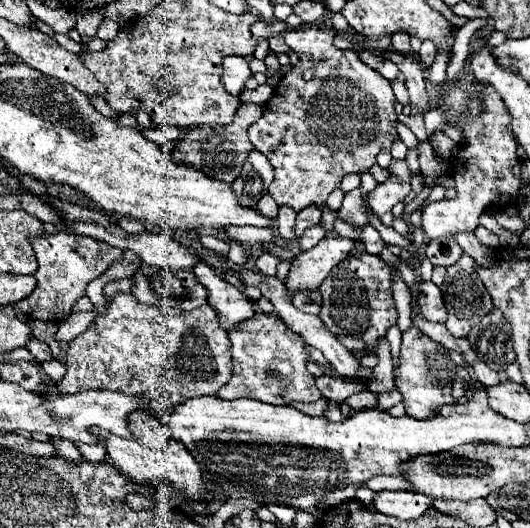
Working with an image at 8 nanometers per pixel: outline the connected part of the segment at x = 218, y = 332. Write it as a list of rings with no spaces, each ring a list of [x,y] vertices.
[[[117,292],[103,316],[97,316],[87,332],[77,336],[67,350],[67,374],[59,382],[63,392],[75,394],[81,390],[115,390],[127,396],[145,396],[149,408],[163,418],[171,414],[175,406],[189,398],[215,394],[217,388],[229,382],[231,376],[231,352],[227,332],[217,324],[217,314],[209,304],[195,310],[181,310],[171,306],[147,306],[137,302],[131,292]]]

